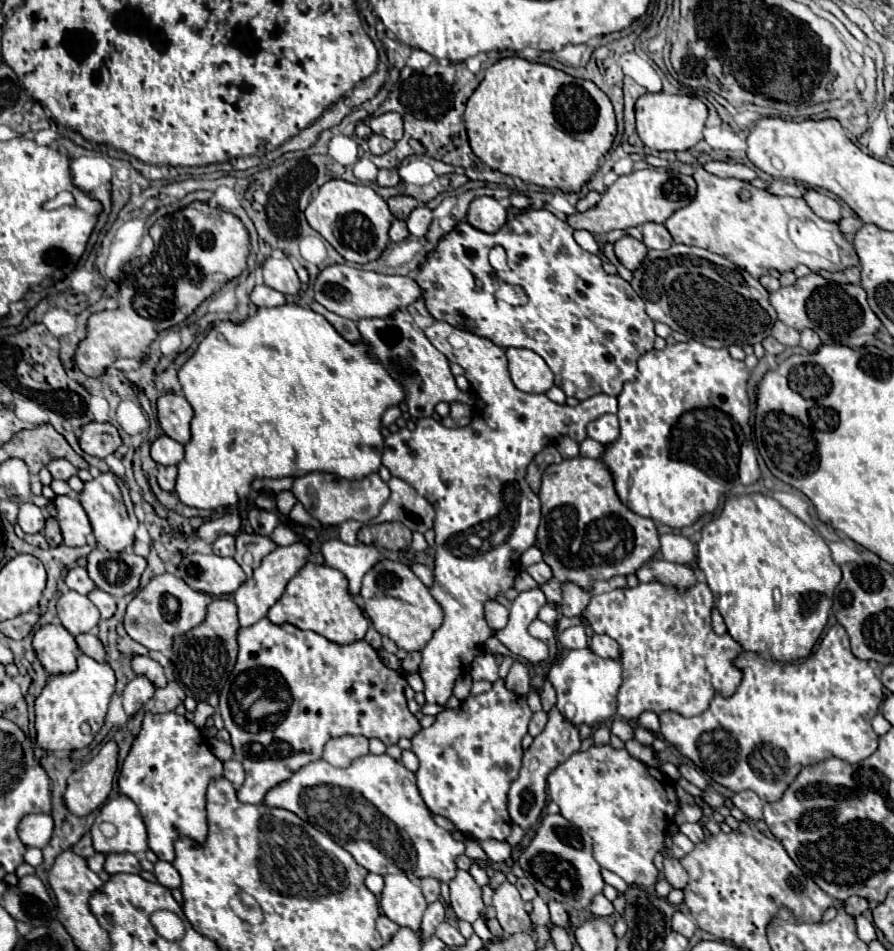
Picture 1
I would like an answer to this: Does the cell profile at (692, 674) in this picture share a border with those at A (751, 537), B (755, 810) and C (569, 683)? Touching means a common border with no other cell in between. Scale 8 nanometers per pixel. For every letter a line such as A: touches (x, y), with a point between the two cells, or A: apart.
A: touches (710, 590)
B: apart
C: touches (618, 689)

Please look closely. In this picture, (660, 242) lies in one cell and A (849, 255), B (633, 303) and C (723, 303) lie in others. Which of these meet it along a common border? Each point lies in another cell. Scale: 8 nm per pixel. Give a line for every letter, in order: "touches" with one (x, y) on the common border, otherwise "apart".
A: touches (668, 231)
B: apart
C: touches (659, 249)

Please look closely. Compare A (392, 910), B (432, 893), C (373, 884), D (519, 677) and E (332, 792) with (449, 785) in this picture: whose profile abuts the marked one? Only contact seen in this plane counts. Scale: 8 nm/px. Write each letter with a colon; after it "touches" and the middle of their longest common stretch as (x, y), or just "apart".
A: apart
B: apart
C: apart
D: touches (512, 691)
E: touches (421, 795)

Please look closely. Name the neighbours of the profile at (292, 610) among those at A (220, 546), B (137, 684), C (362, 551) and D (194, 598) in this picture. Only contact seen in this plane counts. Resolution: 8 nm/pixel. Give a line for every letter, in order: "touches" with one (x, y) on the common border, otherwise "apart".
A: apart
B: apart
C: touches (343, 575)
D: apart

